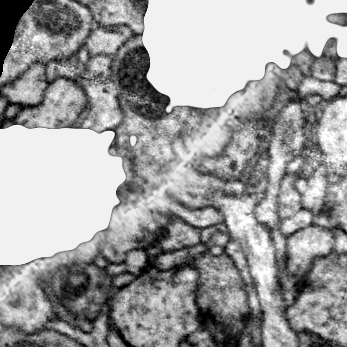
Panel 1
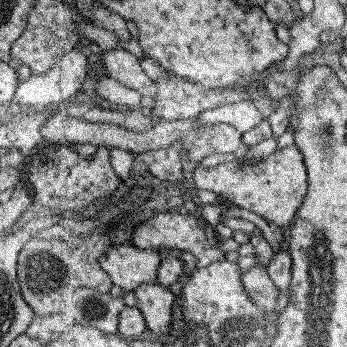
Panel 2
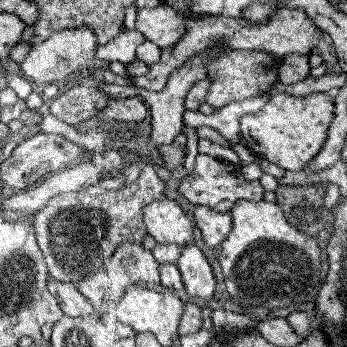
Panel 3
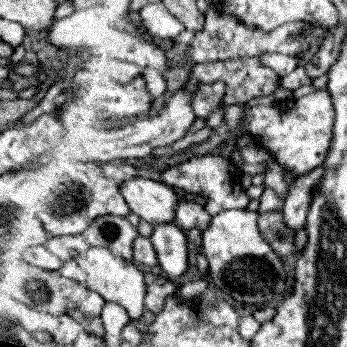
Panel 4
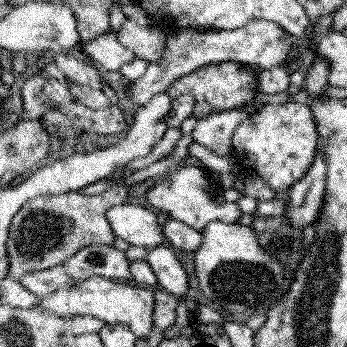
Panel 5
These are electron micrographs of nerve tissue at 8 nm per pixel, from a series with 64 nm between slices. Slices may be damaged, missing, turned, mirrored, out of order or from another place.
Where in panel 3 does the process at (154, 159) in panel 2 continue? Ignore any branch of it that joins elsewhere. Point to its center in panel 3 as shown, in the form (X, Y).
(198, 96)

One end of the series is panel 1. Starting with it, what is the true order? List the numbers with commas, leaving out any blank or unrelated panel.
1, 3, 5, 4, 2

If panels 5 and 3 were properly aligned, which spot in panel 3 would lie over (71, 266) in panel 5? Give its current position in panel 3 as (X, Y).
(110, 264)

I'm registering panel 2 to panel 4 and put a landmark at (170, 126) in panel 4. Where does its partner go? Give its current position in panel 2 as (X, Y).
(138, 193)

